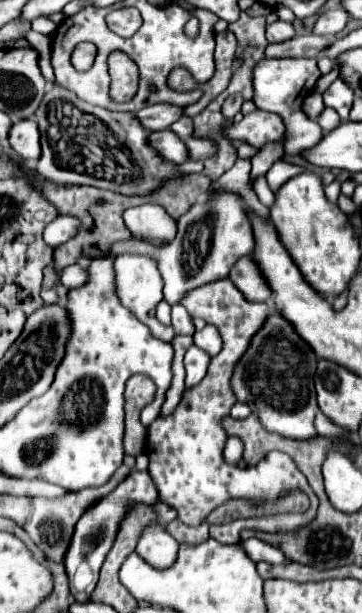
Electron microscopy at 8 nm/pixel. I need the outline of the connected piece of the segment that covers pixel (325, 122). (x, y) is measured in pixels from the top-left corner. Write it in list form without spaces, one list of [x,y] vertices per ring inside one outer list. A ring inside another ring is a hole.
[[[327,107],[327,109],[321,113],[321,117],[317,119],[317,123],[321,125],[321,129],[323,129],[325,133],[329,133],[329,131],[333,131],[333,129],[337,129],[337,127],[341,125],[341,119],[339,119],[337,111],[333,111],[333,109]]]

